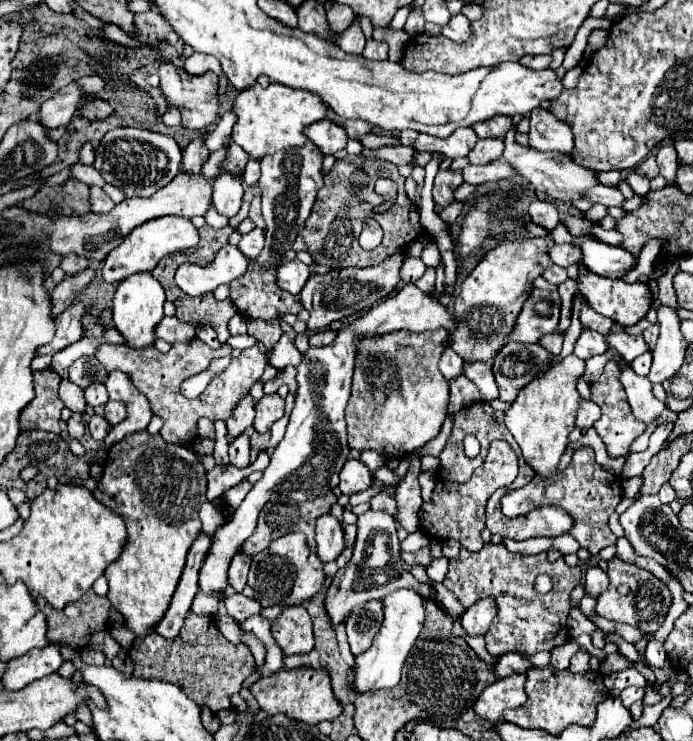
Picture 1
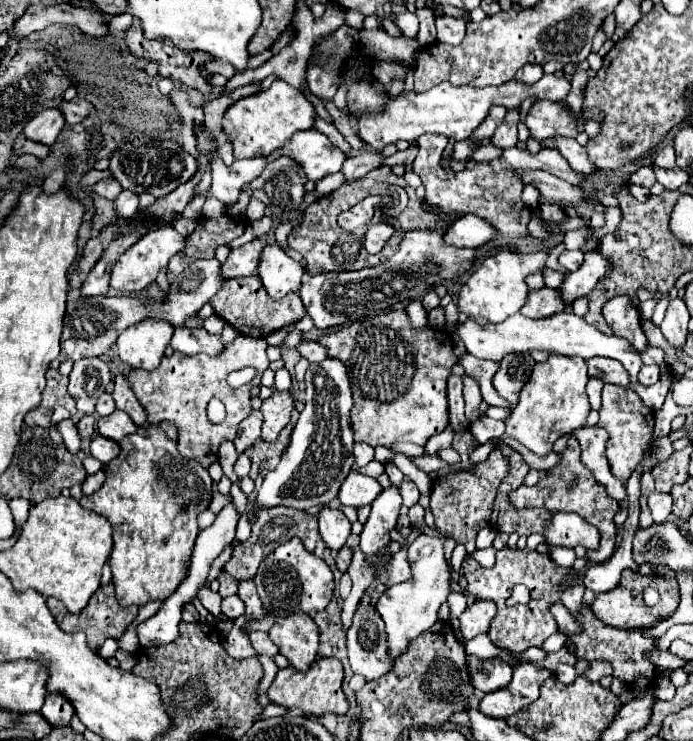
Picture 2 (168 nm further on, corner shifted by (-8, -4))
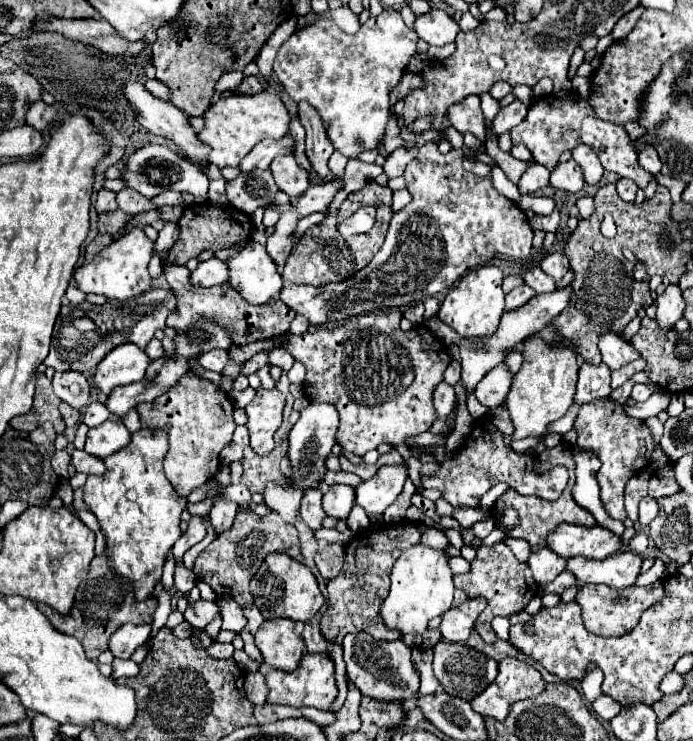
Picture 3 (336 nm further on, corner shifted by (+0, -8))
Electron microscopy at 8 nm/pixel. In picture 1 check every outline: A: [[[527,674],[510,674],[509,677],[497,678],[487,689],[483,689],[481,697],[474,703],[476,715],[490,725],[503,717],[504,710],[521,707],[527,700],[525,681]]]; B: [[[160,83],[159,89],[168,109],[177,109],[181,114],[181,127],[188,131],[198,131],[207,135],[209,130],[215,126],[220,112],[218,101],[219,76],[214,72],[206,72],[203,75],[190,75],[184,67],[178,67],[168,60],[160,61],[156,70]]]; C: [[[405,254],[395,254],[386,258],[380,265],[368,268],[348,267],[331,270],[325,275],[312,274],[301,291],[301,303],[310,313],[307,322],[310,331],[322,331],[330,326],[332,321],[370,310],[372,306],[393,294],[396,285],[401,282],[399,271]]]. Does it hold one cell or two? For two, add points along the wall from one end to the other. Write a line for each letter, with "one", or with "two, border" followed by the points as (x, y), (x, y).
A: one
B: one
C: one

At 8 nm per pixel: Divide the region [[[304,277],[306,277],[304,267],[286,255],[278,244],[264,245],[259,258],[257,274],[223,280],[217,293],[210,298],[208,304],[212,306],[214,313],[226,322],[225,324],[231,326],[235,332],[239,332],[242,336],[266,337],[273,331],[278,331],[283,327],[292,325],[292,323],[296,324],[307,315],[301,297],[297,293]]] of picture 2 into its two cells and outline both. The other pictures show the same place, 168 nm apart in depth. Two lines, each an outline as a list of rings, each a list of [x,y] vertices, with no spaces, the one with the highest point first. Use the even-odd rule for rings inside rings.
[[[278,244],[264,245],[257,268],[263,290],[271,299],[297,292],[306,277],[304,267],[291,259]]]
[[[257,274],[246,277],[225,279],[217,293],[208,301],[214,313],[221,317],[235,332],[248,337],[266,337],[273,331],[296,324],[307,314],[301,297],[297,292],[290,292],[282,299],[271,299],[263,290]]]

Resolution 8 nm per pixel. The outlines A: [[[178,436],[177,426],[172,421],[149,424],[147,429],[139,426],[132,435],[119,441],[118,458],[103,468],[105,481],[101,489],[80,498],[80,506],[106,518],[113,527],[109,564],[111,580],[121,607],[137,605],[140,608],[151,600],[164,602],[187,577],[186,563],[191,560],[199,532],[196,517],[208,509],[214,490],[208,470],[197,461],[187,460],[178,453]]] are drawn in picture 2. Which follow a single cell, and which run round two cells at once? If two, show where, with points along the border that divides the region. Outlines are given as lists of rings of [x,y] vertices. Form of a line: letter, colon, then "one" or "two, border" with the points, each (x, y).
A: one

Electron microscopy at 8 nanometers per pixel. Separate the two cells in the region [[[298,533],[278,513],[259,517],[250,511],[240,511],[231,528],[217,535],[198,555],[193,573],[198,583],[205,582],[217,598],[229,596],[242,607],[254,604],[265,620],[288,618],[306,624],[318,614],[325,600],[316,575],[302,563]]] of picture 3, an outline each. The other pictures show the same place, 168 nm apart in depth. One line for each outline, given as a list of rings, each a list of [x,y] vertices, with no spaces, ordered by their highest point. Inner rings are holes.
[[[246,510],[240,511],[233,525],[200,553],[194,563],[193,573],[198,583],[205,582],[216,593],[217,598],[229,596],[244,607],[253,604],[253,594],[249,591],[250,580],[260,568],[266,556],[272,552],[282,552],[298,562],[303,561],[296,527],[286,523],[278,513],[271,512],[262,517]]]
[[[272,552],[266,556],[253,580],[250,580],[249,591],[253,594],[253,604],[260,609],[265,620],[288,618],[306,624],[313,620],[325,603],[316,575],[304,563],[282,552]]]

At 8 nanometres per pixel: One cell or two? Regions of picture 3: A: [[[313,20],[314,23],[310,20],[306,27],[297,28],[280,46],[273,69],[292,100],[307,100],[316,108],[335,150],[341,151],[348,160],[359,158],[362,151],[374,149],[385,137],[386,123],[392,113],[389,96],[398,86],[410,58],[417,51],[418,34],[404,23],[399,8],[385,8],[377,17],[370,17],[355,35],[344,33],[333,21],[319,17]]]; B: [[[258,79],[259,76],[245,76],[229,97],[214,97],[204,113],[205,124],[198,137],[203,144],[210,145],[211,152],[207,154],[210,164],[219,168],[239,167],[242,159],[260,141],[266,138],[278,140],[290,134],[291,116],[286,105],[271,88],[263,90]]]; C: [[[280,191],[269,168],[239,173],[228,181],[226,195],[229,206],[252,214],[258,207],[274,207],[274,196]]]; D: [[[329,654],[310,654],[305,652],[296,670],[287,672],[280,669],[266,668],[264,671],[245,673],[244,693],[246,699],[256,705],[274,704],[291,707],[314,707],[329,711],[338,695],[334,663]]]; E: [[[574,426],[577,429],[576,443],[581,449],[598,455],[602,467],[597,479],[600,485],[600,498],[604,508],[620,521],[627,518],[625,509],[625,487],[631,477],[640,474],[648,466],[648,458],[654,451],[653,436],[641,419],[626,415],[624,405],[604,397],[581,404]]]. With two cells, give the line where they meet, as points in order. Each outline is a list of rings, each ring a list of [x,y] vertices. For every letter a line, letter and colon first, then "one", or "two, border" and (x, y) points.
A: one
B: two, border (263, 90), (249, 94), (234, 92)
C: one
D: two, border (263, 671), (268, 689), (265, 703)
E: one

